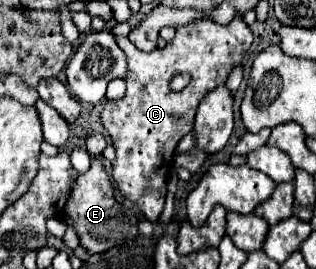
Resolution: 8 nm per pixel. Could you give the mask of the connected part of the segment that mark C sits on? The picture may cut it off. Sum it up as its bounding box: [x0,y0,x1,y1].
[101,19,253,223]

